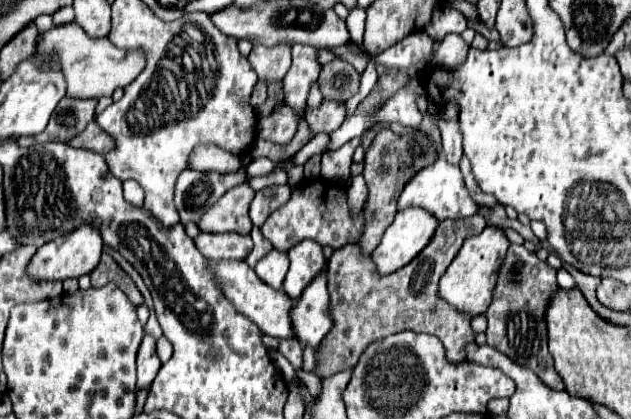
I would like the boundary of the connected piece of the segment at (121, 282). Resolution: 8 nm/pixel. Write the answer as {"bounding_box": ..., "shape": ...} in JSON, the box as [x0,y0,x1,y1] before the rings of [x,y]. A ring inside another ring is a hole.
{"bounding_box":[90,257,144,305],"shape":[[[104,257],[104,259],[102,259],[102,263],[90,273],[90,279],[92,279],[92,285],[94,285],[94,287],[100,287],[100,285],[104,285],[104,283],[108,283],[108,281],[114,281],[114,283],[128,295],[128,299],[130,299],[134,305],[142,305],[142,303],[144,303],[144,299],[142,299],[140,291],[136,289],[134,281],[132,281],[110,257]]]}

